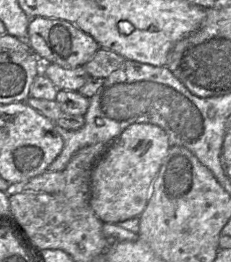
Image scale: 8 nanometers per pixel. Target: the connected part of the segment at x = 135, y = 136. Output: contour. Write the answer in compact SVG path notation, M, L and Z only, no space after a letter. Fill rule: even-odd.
M149 123L128 126L108 145L93 167L90 178L89 204L103 223L116 224L142 214L169 148L167 133L161 127Z

